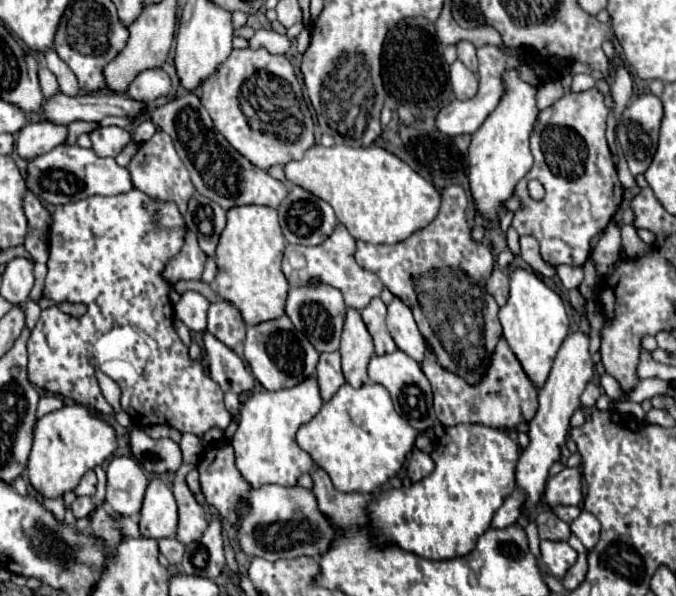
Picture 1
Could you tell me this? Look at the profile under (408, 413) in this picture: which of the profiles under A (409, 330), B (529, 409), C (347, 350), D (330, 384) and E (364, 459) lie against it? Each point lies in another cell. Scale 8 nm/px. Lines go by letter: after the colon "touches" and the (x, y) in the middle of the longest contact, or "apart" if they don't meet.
A: touches (408, 355)
B: touches (431, 390)
C: touches (367, 366)
D: apart
E: touches (394, 406)

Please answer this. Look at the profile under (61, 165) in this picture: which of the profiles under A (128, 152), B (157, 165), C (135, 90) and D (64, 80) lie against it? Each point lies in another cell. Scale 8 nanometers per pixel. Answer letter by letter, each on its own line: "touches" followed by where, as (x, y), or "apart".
A: touches (118, 163)
B: touches (130, 176)
C: apart
D: apart

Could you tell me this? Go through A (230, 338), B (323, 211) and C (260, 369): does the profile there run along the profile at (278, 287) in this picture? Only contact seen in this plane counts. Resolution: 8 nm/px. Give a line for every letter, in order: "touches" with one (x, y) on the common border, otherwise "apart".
A: touches (237, 309)
B: touches (280, 227)
C: touches (265, 320)

